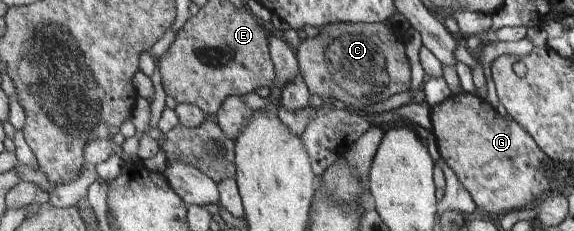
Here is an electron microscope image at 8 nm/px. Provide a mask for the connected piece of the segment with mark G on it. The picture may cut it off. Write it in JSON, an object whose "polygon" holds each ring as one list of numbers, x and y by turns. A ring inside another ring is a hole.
{"polygon":[[457,93,440,105,430,107,430,115,442,158,455,170,479,209,505,214,529,208,541,195,553,191,551,185,553,178,558,176,558,166,543,148,539,149,534,136,526,128,509,114,499,115,479,95],[547,164,552,173,545,168]]}

